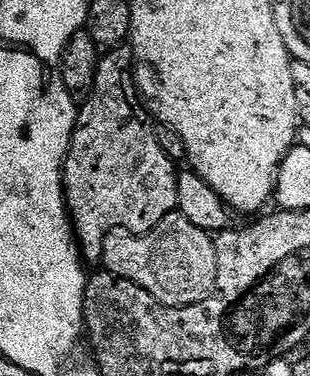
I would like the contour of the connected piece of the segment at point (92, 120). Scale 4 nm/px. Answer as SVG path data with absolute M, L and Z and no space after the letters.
M129 45L113 47L112 50L105 52L99 58L94 88L90 96L81 104L78 120L74 122L74 135L70 139L70 148L62 168L62 187L66 191L66 210L69 211L70 221L74 225L74 237L78 241L78 249L82 252L82 258L87 264L101 264L104 241L110 231L119 229L131 233L150 231L156 225L160 225L160 221L164 221L164 217L168 217L178 211L178 171L176 170L176 164L167 157L164 149L160 149L160 141L156 141L155 120L152 115L152 120L150 120L149 113L142 108L142 103L138 100L138 87L134 84L134 63L136 64L134 48Z

